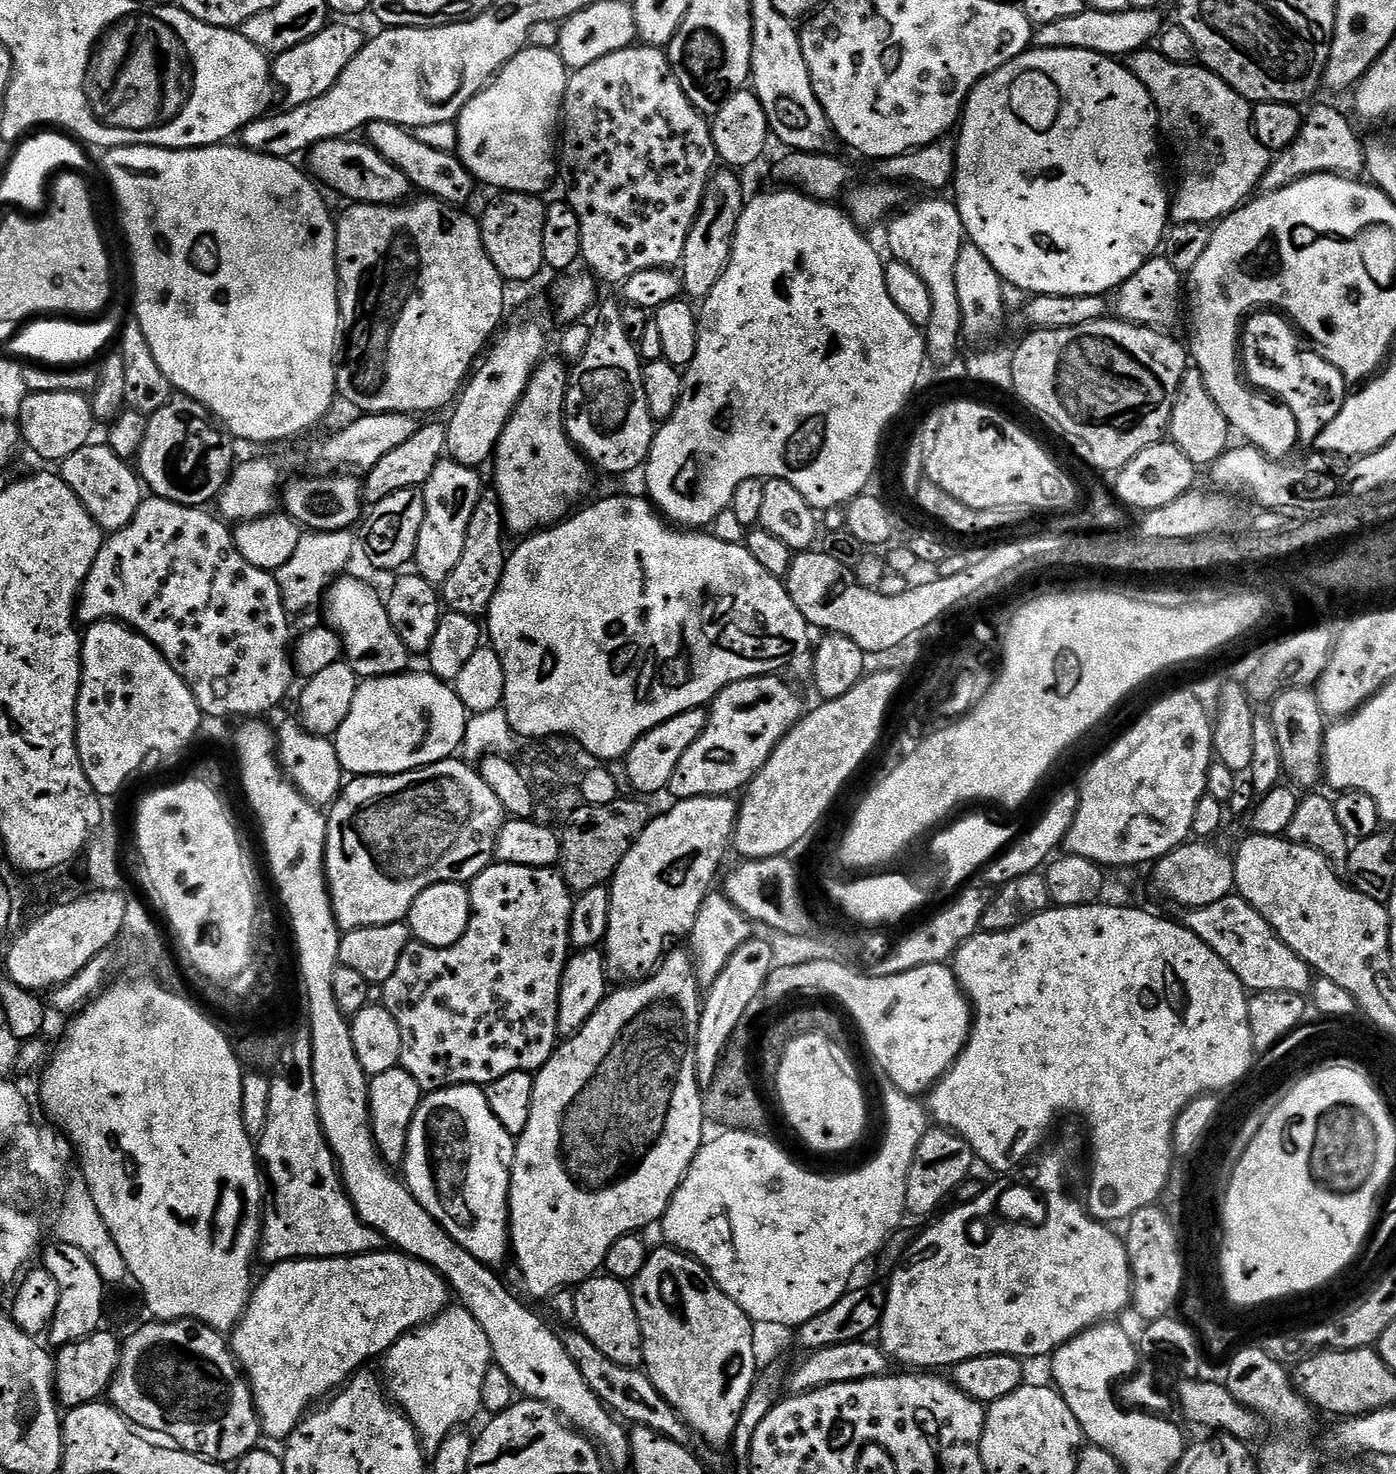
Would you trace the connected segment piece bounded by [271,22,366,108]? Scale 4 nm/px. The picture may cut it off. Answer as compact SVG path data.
M332 22L321 32L314 34L314 38L302 42L302 46L294 46L294 50L279 53L271 61L272 79L277 89L282 93L282 100L284 96L285 105L288 108L297 108L306 102L314 102L314 98L322 98L322 94L329 92L334 86L334 82L338 82L342 70L346 70L346 66L350 66L350 62L354 62L354 58L364 49L365 43L366 36L363 36L358 29L351 28L348 24Z

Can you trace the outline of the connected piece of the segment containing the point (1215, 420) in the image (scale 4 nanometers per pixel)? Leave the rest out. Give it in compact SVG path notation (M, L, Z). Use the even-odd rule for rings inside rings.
M1195 366L1189 367L1178 386L1168 432L1171 443L1175 444L1178 450L1182 450L1182 454L1186 454L1186 458L1190 458L1190 462L1197 466L1215 464L1218 457L1224 455L1230 447L1228 420L1218 408L1218 402L1214 402L1214 398L1210 396L1210 390L1206 388L1199 368Z

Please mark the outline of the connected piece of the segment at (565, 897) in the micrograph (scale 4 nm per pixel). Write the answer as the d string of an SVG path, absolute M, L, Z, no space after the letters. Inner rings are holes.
M493 862L489 868L482 870L470 882L472 894L472 917L468 923L466 934L454 946L449 948L429 948L419 942L411 942L405 952L398 959L397 969L390 975L388 981L382 985L384 991L383 1007L398 1022L402 1034L402 1050L400 1051L399 1067L406 1069L412 1075L414 1082L418 1082L421 1093L440 1092L443 1088L456 1088L459 1084L475 1084L487 1086L498 1078L506 1078L506 1074L515 1072L540 1071L540 1067L552 1057L558 1047L558 990L562 986L562 974L568 964L570 955L570 920L574 893L555 867L531 868L517 864Z

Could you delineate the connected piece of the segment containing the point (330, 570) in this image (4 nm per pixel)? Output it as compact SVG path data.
M305 531L298 542L298 550L294 550L290 562L276 571L275 578L280 587L284 608L289 614L307 612L321 603L326 589L333 580L345 571L352 551L357 551L358 540L352 537L351 531L343 532L309 532Z

